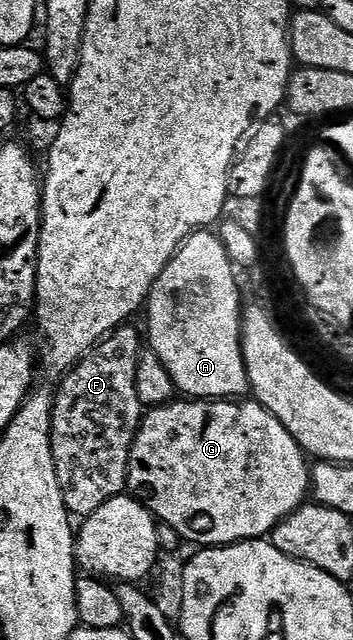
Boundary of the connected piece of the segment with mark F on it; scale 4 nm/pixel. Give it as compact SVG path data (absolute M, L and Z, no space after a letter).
M134 325L120 326L61 376L62 384L53 392L52 461L71 516L96 513L104 501L127 490L128 461L144 414L140 397L136 397L136 365L143 350L143 336L138 336Z

